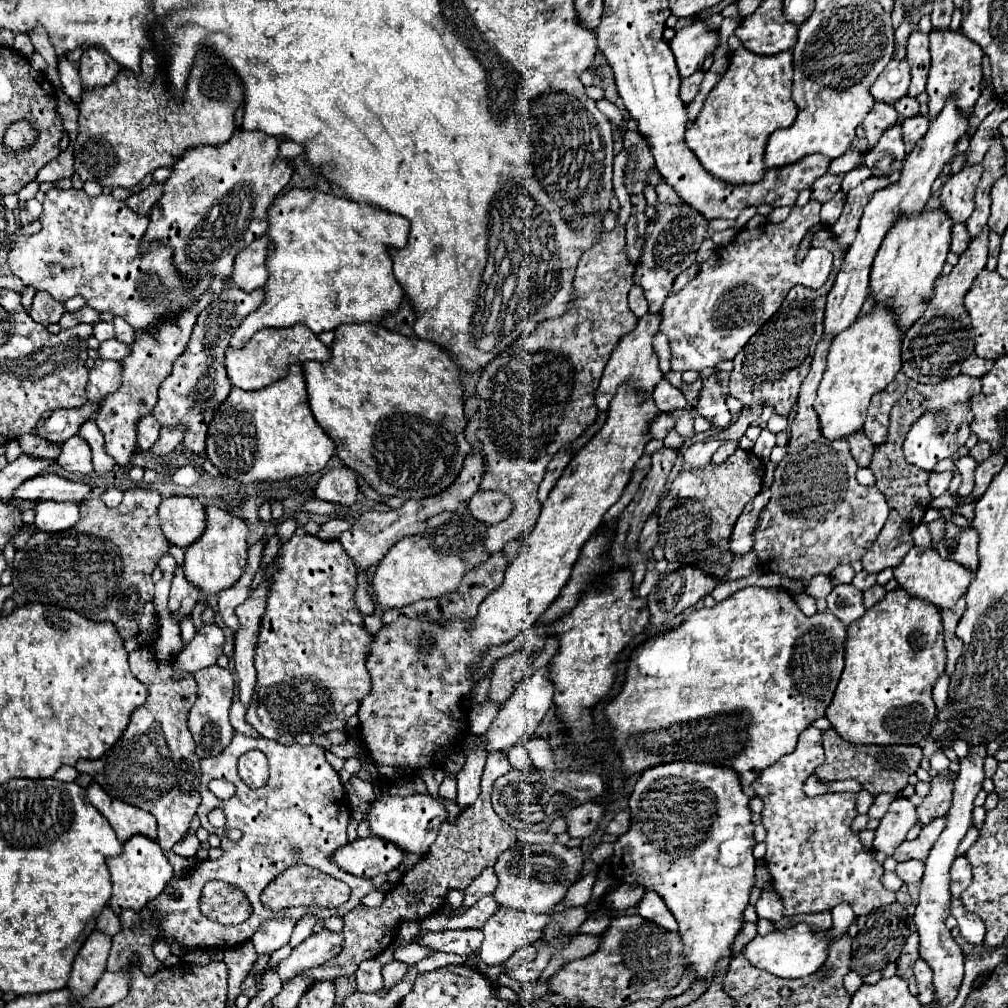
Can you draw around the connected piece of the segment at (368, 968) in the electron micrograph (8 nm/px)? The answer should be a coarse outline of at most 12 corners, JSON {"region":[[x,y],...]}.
{"region":[[393,944],[385,954],[363,960],[355,972],[357,992],[383,986],[381,968],[395,960]]}

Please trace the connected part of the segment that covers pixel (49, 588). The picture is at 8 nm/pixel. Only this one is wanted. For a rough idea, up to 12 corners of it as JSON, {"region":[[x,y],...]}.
{"region":[[163,496],[83,502],[37,530],[11,582],[29,602],[137,636],[169,548]]}

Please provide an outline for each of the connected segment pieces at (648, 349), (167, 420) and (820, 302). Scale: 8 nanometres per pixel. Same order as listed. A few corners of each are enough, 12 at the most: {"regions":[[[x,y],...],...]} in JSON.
{"regions":[[[645,314],[613,350],[595,404],[621,384],[651,394],[663,372],[653,352],[661,314]],[[235,288],[199,314],[151,414],[185,426],[205,456],[207,428],[231,392],[225,350],[261,290]],[[845,250],[819,288],[793,286],[733,358],[729,394],[789,418],[823,336],[825,298]]]}

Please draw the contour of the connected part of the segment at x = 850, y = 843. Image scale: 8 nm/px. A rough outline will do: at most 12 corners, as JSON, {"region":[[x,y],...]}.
{"region":[[821,730],[751,784],[789,914],[895,902],[851,832],[855,794],[805,796]]}

